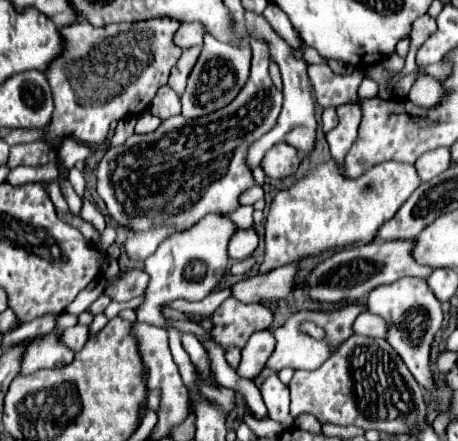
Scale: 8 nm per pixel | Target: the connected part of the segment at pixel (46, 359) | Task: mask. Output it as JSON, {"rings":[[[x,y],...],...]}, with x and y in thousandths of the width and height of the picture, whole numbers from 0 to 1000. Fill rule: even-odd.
{"rings":[[[116,746],[111,755],[81,764],[63,778],[50,810],[46,850],[63,850],[85,837],[138,832],[155,823],[155,814],[159,814],[159,796],[133,773],[133,746]]]}

